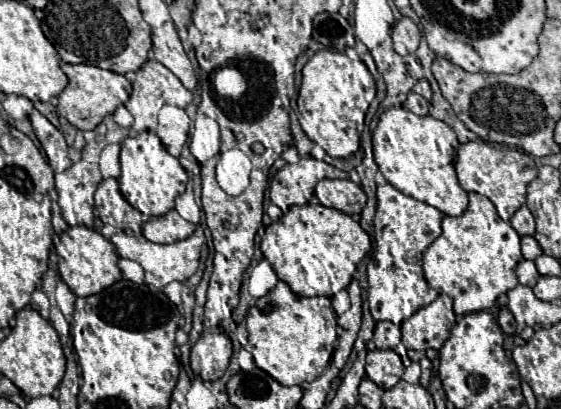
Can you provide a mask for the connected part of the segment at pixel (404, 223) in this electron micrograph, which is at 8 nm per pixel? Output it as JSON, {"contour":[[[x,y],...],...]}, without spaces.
{"contour":[[[390,183],[378,185],[378,209],[374,217],[376,249],[368,263],[368,305],[374,321],[392,321],[400,325],[438,297],[438,291],[430,289],[424,279],[422,253],[440,237],[442,217],[444,215],[436,207],[400,193]]]}

